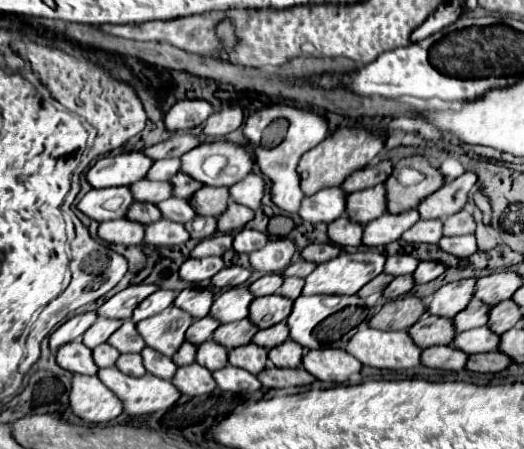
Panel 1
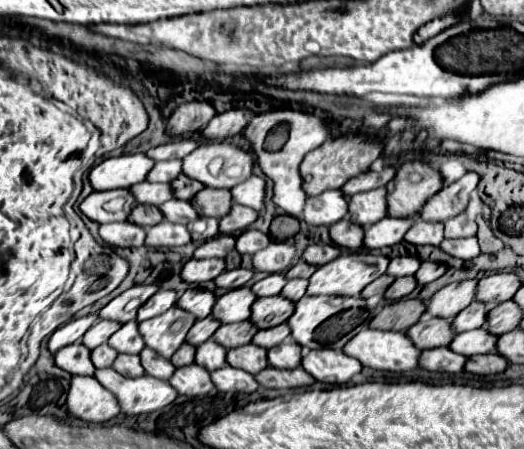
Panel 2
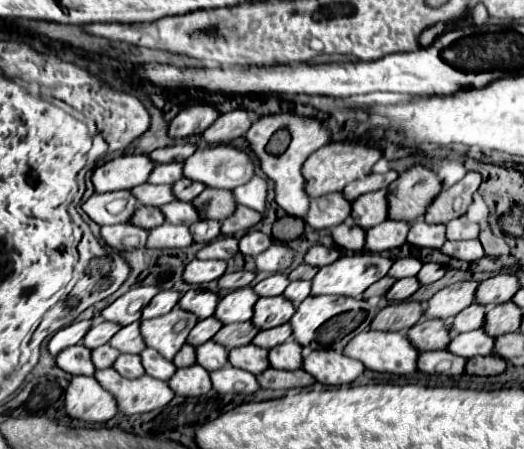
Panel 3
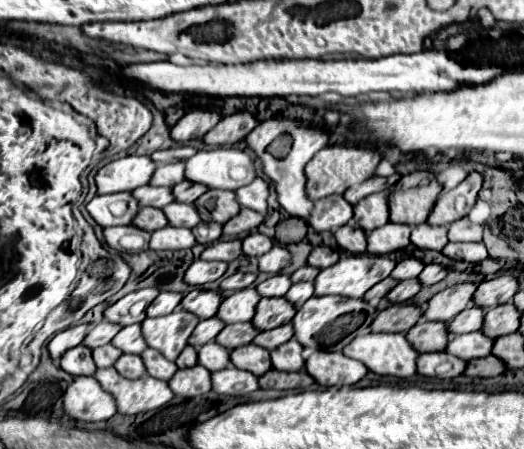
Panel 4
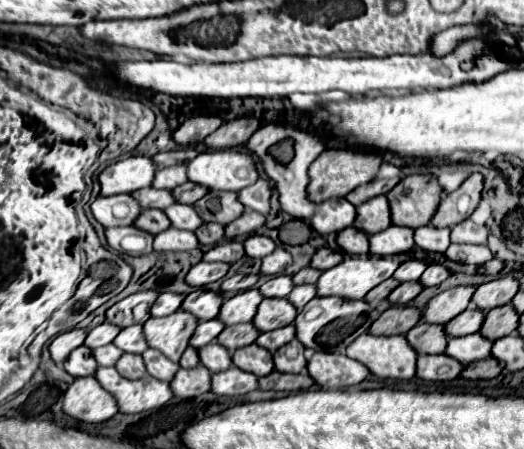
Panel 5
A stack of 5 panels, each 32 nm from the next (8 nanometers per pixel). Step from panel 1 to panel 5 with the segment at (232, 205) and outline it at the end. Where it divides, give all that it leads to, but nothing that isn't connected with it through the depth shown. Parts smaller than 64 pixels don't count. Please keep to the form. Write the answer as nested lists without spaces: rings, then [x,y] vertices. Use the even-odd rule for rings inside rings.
[[[246,208],[246,210],[242,212],[242,216],[238,216],[236,220],[232,220],[230,224],[226,224],[226,228],[224,228],[224,238],[226,238],[226,240],[246,238],[246,236],[254,234],[262,224],[264,224],[264,216],[262,216],[260,212],[252,212],[250,208]]]

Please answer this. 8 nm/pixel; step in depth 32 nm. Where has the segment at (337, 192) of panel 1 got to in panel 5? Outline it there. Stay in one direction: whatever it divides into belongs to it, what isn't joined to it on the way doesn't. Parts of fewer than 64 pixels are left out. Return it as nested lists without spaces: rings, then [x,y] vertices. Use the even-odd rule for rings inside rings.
[[[328,198],[316,204],[316,212],[310,218],[310,226],[320,234],[330,234],[350,226],[354,218],[356,218],[356,210],[352,204],[348,204],[348,200]]]

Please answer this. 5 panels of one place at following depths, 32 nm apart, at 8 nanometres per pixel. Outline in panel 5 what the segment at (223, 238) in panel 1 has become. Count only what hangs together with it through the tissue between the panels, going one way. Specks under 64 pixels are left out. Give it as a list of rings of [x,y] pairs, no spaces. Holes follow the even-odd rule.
[[[222,240],[216,246],[208,248],[202,256],[206,262],[236,262],[244,256],[244,246],[240,240]]]

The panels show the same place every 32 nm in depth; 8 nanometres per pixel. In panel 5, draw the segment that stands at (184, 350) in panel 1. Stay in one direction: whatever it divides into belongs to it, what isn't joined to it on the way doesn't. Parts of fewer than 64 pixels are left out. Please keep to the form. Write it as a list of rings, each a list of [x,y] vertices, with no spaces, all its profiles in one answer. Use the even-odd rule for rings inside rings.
[[[188,346],[186,352],[182,354],[182,358],[180,358],[178,364],[180,364],[180,368],[194,368],[194,366],[198,366],[200,360],[198,360],[198,352],[196,352],[196,348]]]

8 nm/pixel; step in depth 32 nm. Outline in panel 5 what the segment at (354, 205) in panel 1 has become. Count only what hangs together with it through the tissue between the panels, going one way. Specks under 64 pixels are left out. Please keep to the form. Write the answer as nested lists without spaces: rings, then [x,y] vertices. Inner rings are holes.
[[[384,194],[374,196],[360,206],[356,206],[356,220],[354,226],[360,228],[366,234],[380,232],[388,228],[390,224],[390,210],[388,210],[388,200]]]

